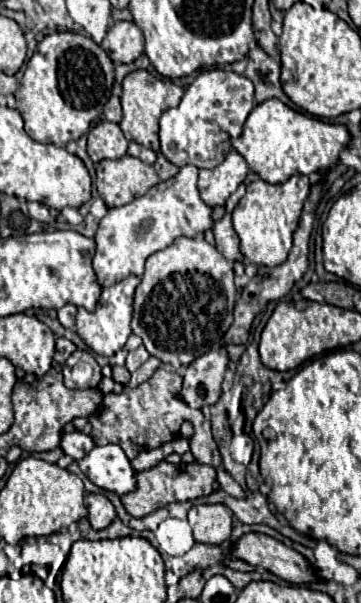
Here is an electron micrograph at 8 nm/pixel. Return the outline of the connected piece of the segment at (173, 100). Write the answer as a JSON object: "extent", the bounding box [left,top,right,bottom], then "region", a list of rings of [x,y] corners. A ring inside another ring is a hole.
{"extent":[120,70,184,152],"region":[[[146,70],[130,72],[122,82],[122,110],[124,110],[124,116],[122,116],[120,128],[122,128],[124,136],[128,140],[132,138],[134,142],[158,152],[160,150],[158,120],[160,120],[164,110],[168,110],[172,106],[178,106],[182,94],[184,94],[184,88],[176,86],[174,82],[170,82],[166,78],[156,78]]]}

